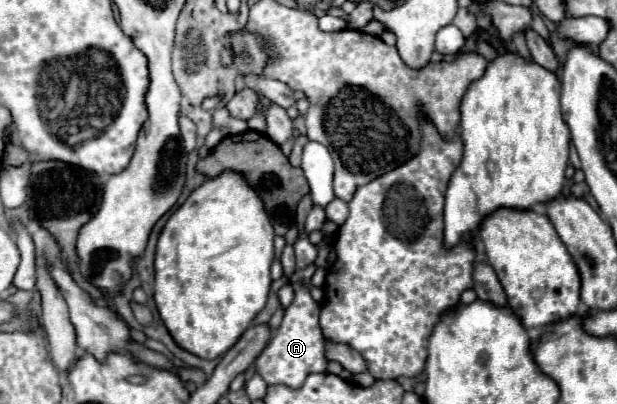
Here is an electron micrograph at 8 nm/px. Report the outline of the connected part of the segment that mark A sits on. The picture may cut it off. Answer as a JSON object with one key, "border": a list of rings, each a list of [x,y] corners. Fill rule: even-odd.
{"border":[[[292,282],[294,300],[286,308],[284,320],[278,326],[274,338],[268,342],[264,352],[256,358],[254,368],[266,384],[284,384],[288,388],[300,388],[308,374],[324,372],[326,370],[326,356],[324,356],[324,334],[318,324],[320,304],[310,296],[310,290],[302,282]]]}

